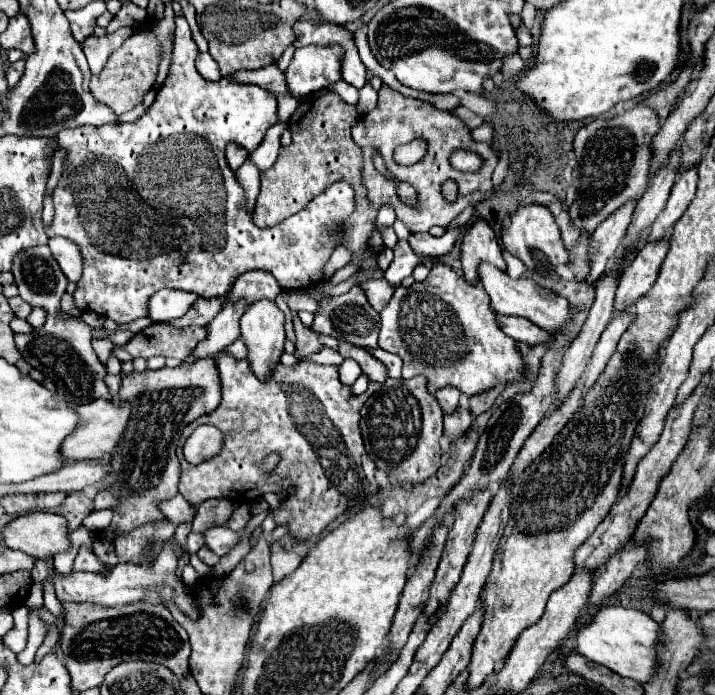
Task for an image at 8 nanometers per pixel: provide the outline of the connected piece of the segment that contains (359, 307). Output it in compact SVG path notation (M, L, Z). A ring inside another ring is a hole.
M352 288L350 292L342 294L342 296L334 296L334 298L326 298L324 302L320 302L320 308L314 316L314 324L312 330L316 330L318 334L330 334L338 340L346 340L350 344L356 346L364 346L364 348L378 348L378 332L380 332L380 314L372 308L372 304L368 302L366 294L362 288Z

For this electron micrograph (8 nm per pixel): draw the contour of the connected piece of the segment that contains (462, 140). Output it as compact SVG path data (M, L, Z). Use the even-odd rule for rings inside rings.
M382 84L380 88L380 98L378 98L378 106L368 112L366 116L362 116L354 126L352 126L352 138L354 142L362 148L364 154L364 168L362 168L362 182L366 188L366 198L368 202L380 210L382 206L392 206L396 212L396 218L402 220L406 224L406 228L410 232L428 232L432 226L448 226L466 206L474 206L478 202L484 200L484 196L488 192L494 190L492 184L492 172L498 164L498 152L494 150L492 144L486 142L476 142L472 138L472 130L450 110L438 110L434 104L426 102L426 100L418 100L418 98L408 98L402 96L400 92L392 90L390 86ZM414 138L424 138L428 140L428 154L424 156L424 160L420 160L414 166L400 166L394 162L394 148L400 144L406 144ZM378 148L384 164L390 172L390 178L386 180L386 176L382 176L374 164L372 164L372 150ZM456 148L464 148L464 150L472 150L478 152L484 158L484 166L480 172L458 172L450 166L448 158ZM444 180L456 180L458 182L458 200L454 204L444 202L442 194L440 194L440 184ZM398 182L408 182L410 186L416 188L418 194L418 202L414 206L406 204L400 200L396 186Z

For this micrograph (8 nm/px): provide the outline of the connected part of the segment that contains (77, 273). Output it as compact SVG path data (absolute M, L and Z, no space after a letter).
M50 238L48 246L66 278L70 282L78 282L82 276L82 254L78 246L66 238Z

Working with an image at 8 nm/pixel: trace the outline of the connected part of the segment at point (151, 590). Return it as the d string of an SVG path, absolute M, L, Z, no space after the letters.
M168 542L160 550L160 554L156 556L154 566L140 568L140 566L134 566L134 564L120 562L106 576L90 574L90 572L70 572L70 576L66 576L62 580L56 572L54 586L56 586L56 594L58 594L60 602L88 602L88 604L100 604L100 606L122 606L122 604L140 602L140 600L158 602L162 606L166 606L168 602L174 602L188 618L196 620L200 616L196 600L190 594L186 594L186 588L176 574L168 574L168 570L174 572L176 568L178 568L178 560L174 556L174 546L172 546L172 542Z

